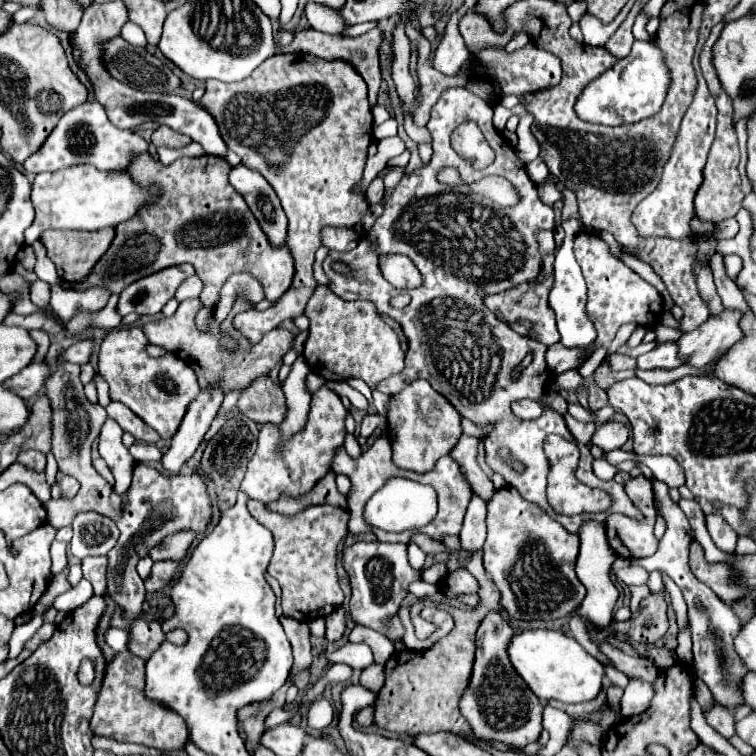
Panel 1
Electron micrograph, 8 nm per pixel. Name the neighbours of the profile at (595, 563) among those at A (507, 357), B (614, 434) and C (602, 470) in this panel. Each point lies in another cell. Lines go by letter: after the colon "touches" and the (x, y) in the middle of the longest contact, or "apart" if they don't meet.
A: touches (581, 524)
B: apart
C: apart

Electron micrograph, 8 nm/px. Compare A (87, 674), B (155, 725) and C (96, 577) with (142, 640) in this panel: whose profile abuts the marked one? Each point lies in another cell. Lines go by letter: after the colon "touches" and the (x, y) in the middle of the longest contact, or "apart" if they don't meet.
A: apart
B: touches (136, 655)
C: apart

